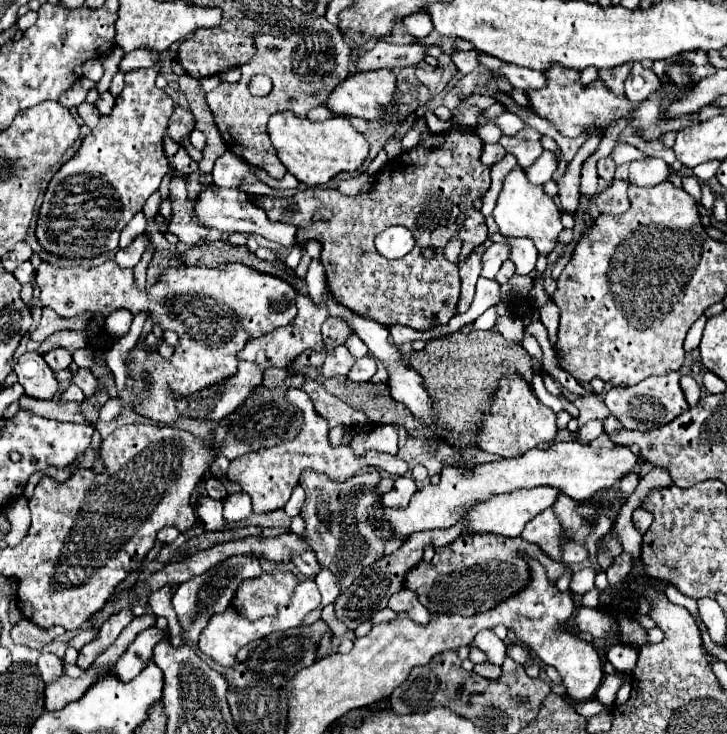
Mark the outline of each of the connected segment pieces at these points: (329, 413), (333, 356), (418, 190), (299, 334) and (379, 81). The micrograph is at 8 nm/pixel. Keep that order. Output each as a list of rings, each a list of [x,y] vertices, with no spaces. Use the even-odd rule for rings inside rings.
[[[308,379],[302,389],[306,393],[310,393],[310,399],[314,401],[316,411],[328,419],[330,427],[336,425],[346,425],[346,427],[354,427],[356,423],[364,423],[370,421],[362,411],[356,411],[352,407],[348,407],[344,401],[340,401],[338,397],[330,395],[322,385],[318,385],[314,379]]]
[[[338,347],[326,355],[326,367],[320,367],[320,375],[334,377],[334,375],[348,375],[350,367],[354,365],[354,357],[346,347]]]
[[[450,129],[440,135],[440,147],[426,149],[416,145],[390,159],[384,169],[376,173],[370,191],[348,197],[336,189],[310,187],[292,197],[260,197],[256,205],[266,209],[270,221],[296,225],[298,233],[304,233],[304,239],[320,241],[326,285],[338,303],[384,327],[408,325],[426,331],[448,323],[456,315],[460,299],[458,265],[488,237],[484,215],[474,207],[474,201],[490,187],[490,167],[480,161],[482,145],[474,129]],[[462,191],[466,191],[464,197]],[[296,203],[298,213],[288,211],[288,207]],[[320,207],[330,209],[332,219],[312,221],[312,215]],[[460,211],[466,213],[462,233],[458,233],[456,227]],[[394,225],[408,227],[416,245],[400,259],[386,259],[374,249],[374,237]],[[452,237],[462,239],[462,251],[456,263],[444,257],[444,247]],[[426,245],[436,247],[432,261],[424,261],[420,255]]]
[[[298,293],[298,319],[288,323],[286,327],[278,327],[270,333],[264,333],[258,339],[248,339],[244,349],[238,353],[238,361],[252,361],[258,365],[268,367],[286,367],[288,361],[298,357],[306,349],[320,351],[322,349],[322,325],[328,319],[328,293],[322,293],[322,301],[314,303],[314,299],[308,293]]]
[[[376,69],[376,71],[360,71],[346,77],[328,97],[328,107],[336,115],[354,115],[366,121],[382,121],[388,113],[388,107],[394,103],[396,95],[396,75],[392,69]]]

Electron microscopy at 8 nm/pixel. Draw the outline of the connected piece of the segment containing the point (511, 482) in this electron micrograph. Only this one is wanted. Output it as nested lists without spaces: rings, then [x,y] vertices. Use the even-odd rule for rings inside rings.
[[[572,441],[572,443],[556,443],[546,451],[530,449],[524,457],[516,457],[512,461],[500,459],[492,463],[478,463],[474,465],[474,469],[444,467],[440,473],[440,483],[438,485],[430,483],[426,487],[420,487],[416,491],[416,497],[412,497],[408,509],[384,507],[384,513],[376,513],[376,521],[382,519],[388,521],[394,529],[394,535],[402,537],[408,537],[414,531],[448,529],[456,523],[456,517],[460,517],[460,513],[464,513],[464,509],[468,509],[468,505],[474,505],[476,501],[484,501],[500,493],[512,493],[516,489],[534,489],[534,487],[554,487],[562,489],[564,493],[580,501],[590,501],[600,489],[612,487],[642,461],[644,459],[640,455],[632,453],[632,449],[624,445],[614,445],[610,449],[606,447],[596,449]]]

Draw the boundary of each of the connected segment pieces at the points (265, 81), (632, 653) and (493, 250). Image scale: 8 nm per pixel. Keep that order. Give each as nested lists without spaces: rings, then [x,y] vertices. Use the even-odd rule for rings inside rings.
[[[256,75],[250,81],[250,93],[252,95],[266,95],[272,89],[272,81],[264,75]]]
[[[614,645],[608,649],[606,653],[608,661],[614,665],[614,669],[622,671],[622,673],[632,673],[634,667],[636,667],[636,659],[638,659],[638,651],[632,649],[630,645]]]
[[[494,243],[484,255],[482,255],[482,277],[494,279],[500,271],[500,265],[508,259],[508,245],[506,243]]]

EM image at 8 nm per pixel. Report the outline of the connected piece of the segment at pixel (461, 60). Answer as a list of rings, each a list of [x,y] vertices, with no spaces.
[[[476,49],[467,52],[454,51],[451,55],[454,64],[463,75],[472,72],[479,65],[478,56],[479,51]]]

